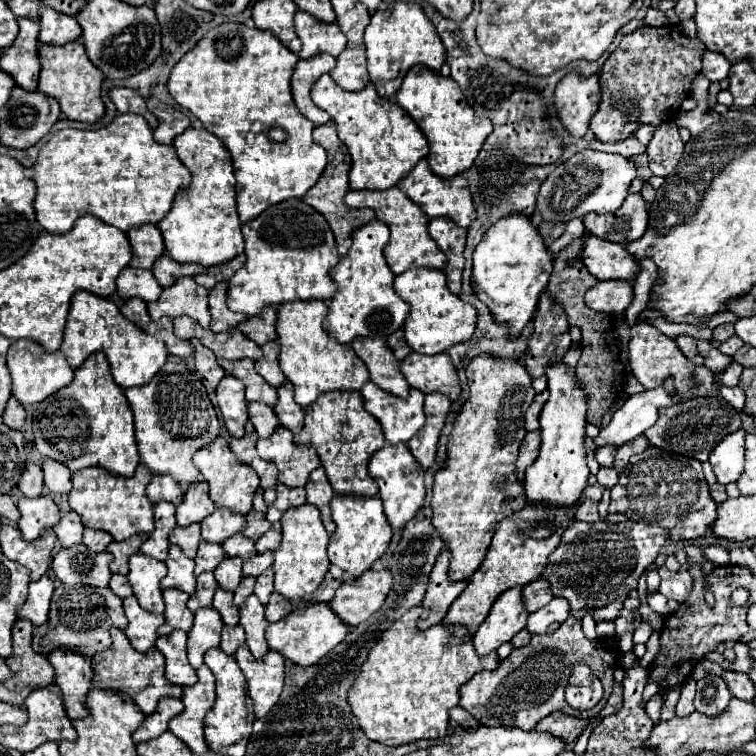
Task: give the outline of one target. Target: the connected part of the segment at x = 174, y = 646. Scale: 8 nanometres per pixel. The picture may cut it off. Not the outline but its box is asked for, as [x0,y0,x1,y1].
[155,631,197,687]

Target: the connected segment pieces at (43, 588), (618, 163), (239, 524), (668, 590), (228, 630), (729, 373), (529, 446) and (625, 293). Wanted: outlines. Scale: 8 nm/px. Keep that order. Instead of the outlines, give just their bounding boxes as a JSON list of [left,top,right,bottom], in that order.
[[19,575,53,625],[535,151,637,223],[201,507,245,543],[659,571,693,603],[221,625,245,655],[717,363,743,387],[515,431,539,479],[585,281,633,315]]

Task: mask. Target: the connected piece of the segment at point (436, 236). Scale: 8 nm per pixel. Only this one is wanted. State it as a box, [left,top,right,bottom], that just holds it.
[429,219,467,293]

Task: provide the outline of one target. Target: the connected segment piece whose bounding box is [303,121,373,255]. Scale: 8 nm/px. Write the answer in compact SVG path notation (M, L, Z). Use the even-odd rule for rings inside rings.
M329 121L329 123L325 123L325 125L315 127L313 139L315 139L315 143L319 143L319 145L327 151L327 167L325 167L323 175L319 177L319 181L307 191L307 195L303 197L303 201L307 201L307 205L315 207L315 209L327 219L329 227L333 229L339 255L347 255L347 251L349 251L349 247L351 247L351 233L353 233L357 227L369 223L369 221L373 219L373 211L369 211L369 209L363 209L363 211L361 211L361 209L351 209L351 207L347 207L344 203L343 199L349 191L349 167L351 167L351 159L349 159L349 155L347 155L347 147L345 147L345 145L339 141L339 137L337 137L335 123Z

